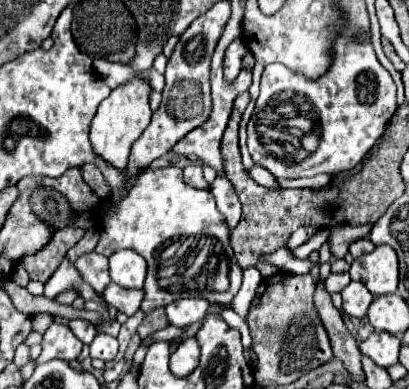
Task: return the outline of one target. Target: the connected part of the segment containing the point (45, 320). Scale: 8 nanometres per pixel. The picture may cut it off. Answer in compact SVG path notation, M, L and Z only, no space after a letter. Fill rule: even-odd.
M40 312L40 314L32 316L32 328L34 328L34 332L38 332L38 334L44 334L50 324L52 324L52 316L50 316L50 314Z

